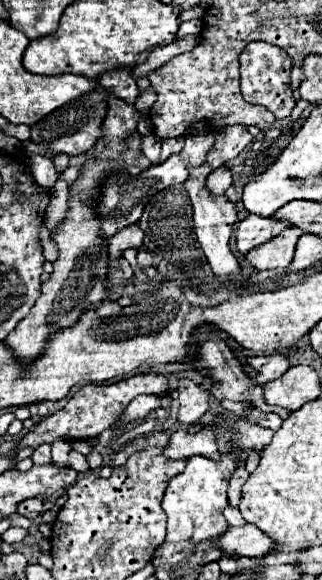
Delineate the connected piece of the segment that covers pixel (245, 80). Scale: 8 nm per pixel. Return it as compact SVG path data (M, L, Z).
M251 42L245 52L239 57L240 62L240 89L241 94L247 102L251 104L261 104L265 106L269 112L275 114L275 118L287 118L291 114L291 110L295 108L295 98L291 92L291 58L285 50L281 50L279 46L267 44L267 42Z

